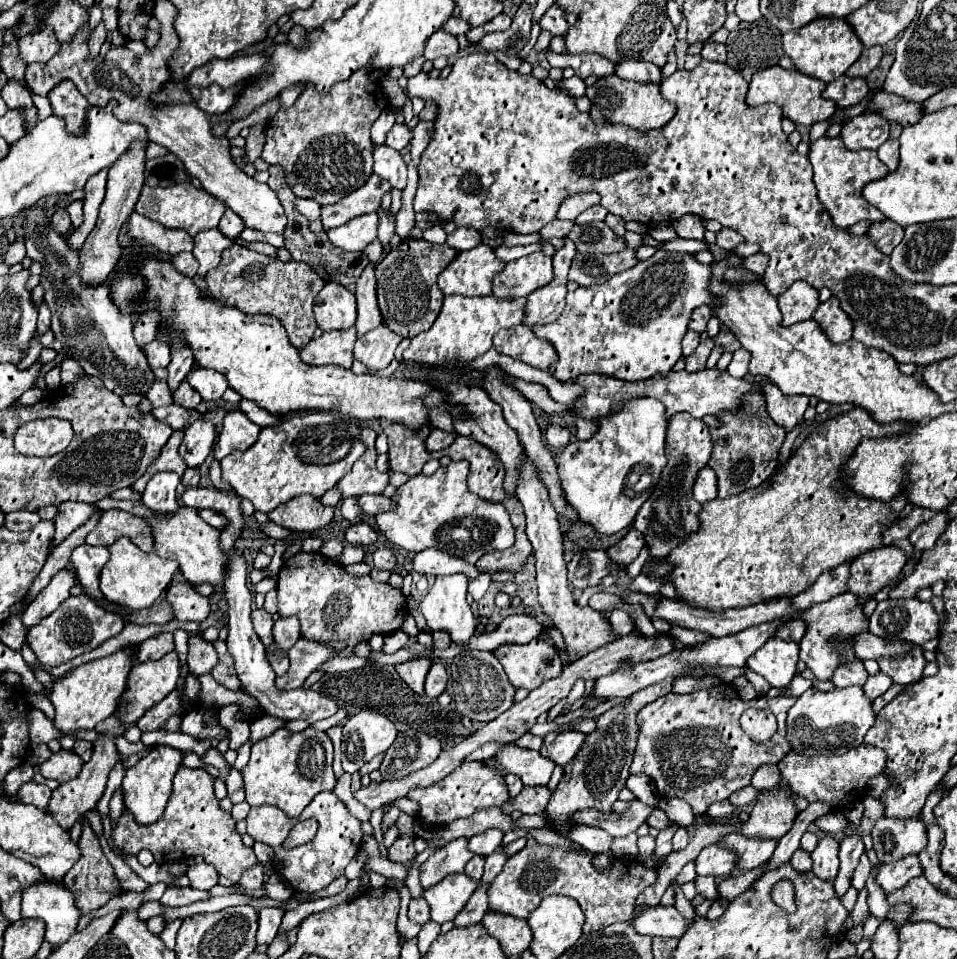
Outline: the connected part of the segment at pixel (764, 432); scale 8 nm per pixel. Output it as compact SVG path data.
M749 396L749 408L745 408L745 412L719 418L723 426L711 428L713 456L709 468L713 468L719 478L719 498L727 498L747 488L757 488L775 474L777 454L787 432L769 418L763 396Z

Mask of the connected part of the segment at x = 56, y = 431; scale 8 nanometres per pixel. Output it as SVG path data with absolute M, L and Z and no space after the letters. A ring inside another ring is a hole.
M33 420L15 434L15 448L25 456L55 456L63 452L73 438L67 420Z

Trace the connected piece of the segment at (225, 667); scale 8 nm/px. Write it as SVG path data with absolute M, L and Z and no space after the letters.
M215 640L213 646L215 646L217 654L219 654L219 664L211 670L211 676L213 676L219 684L223 684L225 688L237 690L237 688L241 686L241 682L237 680L235 664L233 664L233 658L231 658L231 654L229 654L229 650L227 650L227 644L225 644L223 640Z

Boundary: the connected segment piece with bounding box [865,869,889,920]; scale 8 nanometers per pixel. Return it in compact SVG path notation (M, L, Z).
M871 870L870 876L866 882L865 888L868 891L867 904L869 904L869 912L873 916L877 916L879 920L886 920L889 904L887 897L881 888L875 882L875 870Z

